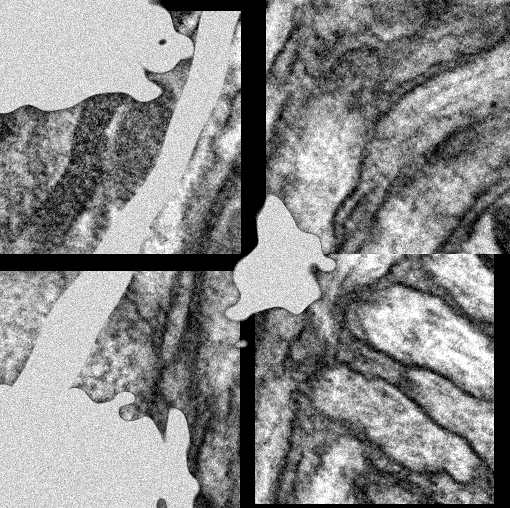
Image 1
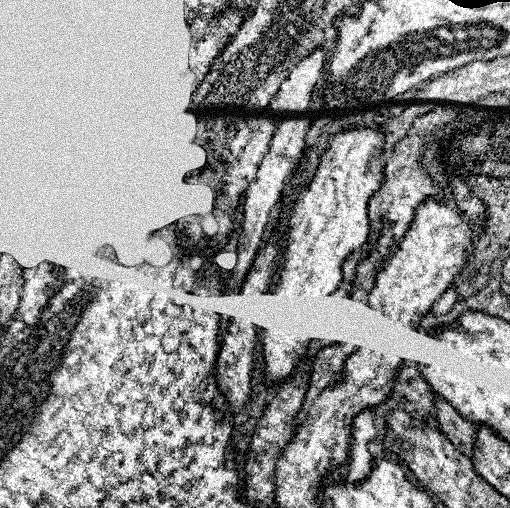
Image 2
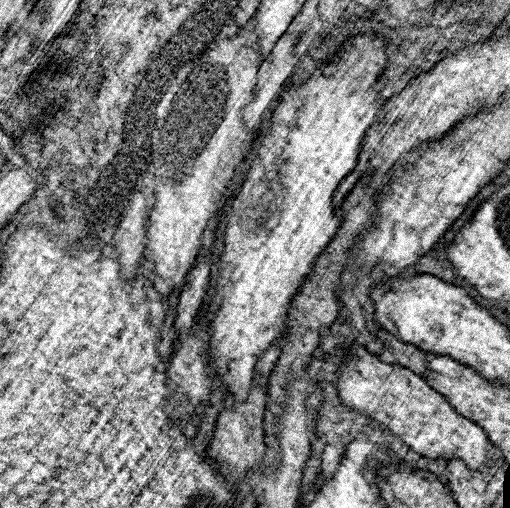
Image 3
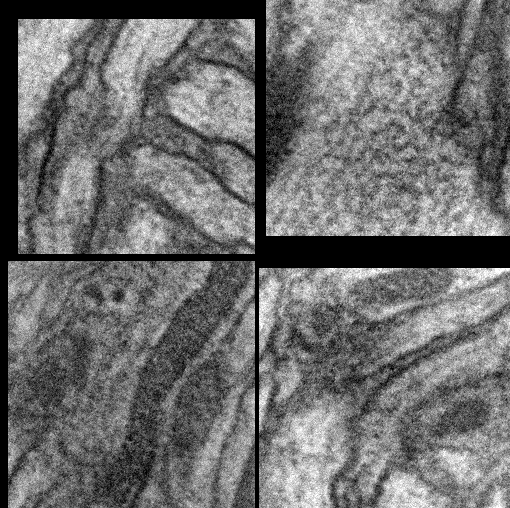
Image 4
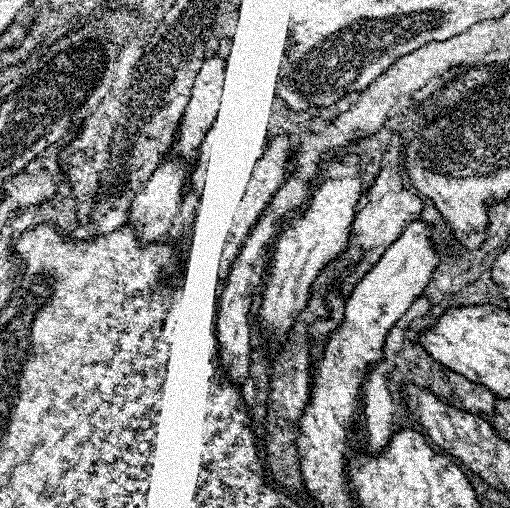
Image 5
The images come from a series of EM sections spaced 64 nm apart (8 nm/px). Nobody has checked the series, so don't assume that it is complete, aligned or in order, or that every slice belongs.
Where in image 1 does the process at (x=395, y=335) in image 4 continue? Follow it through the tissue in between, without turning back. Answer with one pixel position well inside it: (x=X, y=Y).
(x=430, y=52)

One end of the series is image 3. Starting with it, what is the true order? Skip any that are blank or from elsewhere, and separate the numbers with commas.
3, 1, 4, 2, 5

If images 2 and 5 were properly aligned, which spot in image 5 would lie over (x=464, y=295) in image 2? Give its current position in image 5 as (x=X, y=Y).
(x=450, y=288)

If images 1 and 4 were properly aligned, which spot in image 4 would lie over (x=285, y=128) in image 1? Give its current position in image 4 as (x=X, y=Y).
(x=282, y=402)

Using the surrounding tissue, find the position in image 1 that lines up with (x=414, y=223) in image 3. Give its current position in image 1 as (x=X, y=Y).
(x=413, y=237)

